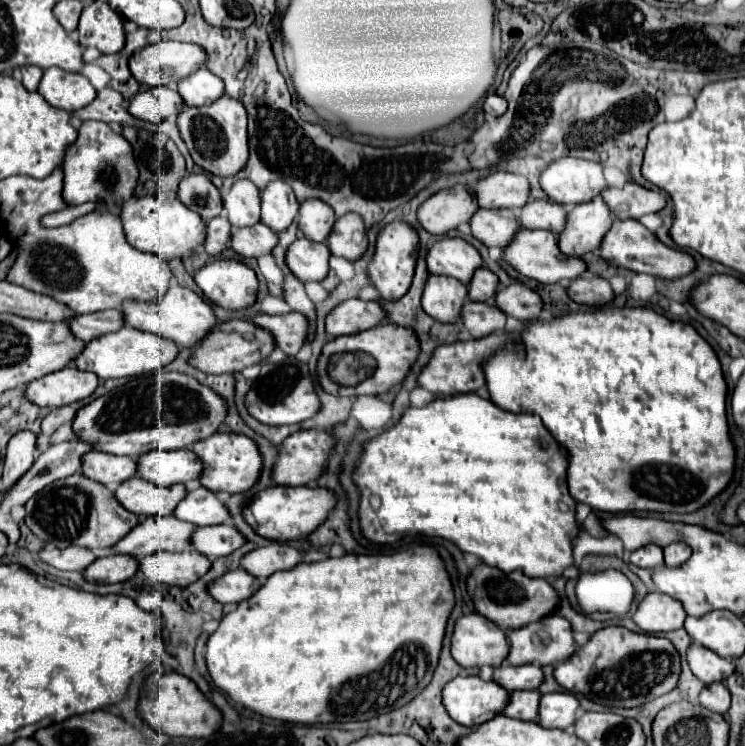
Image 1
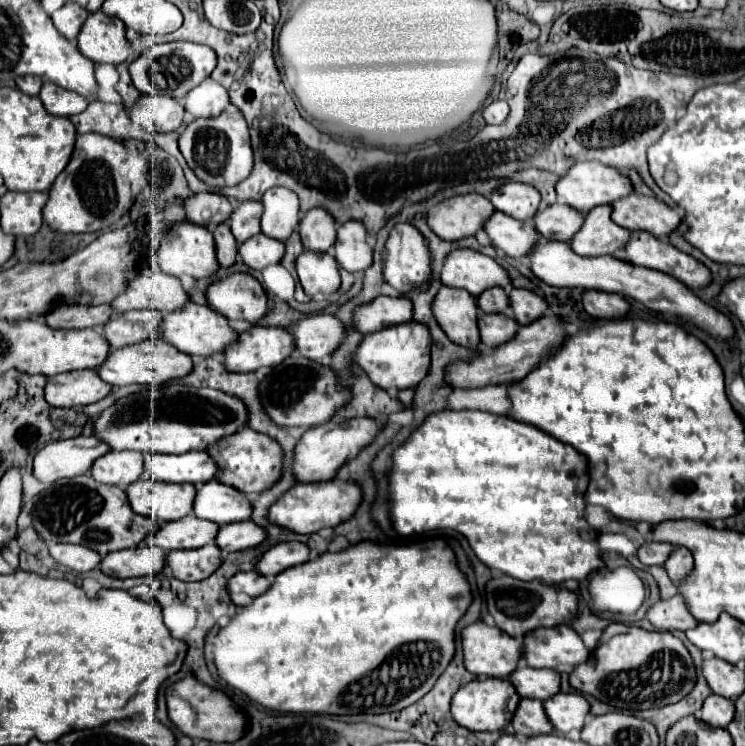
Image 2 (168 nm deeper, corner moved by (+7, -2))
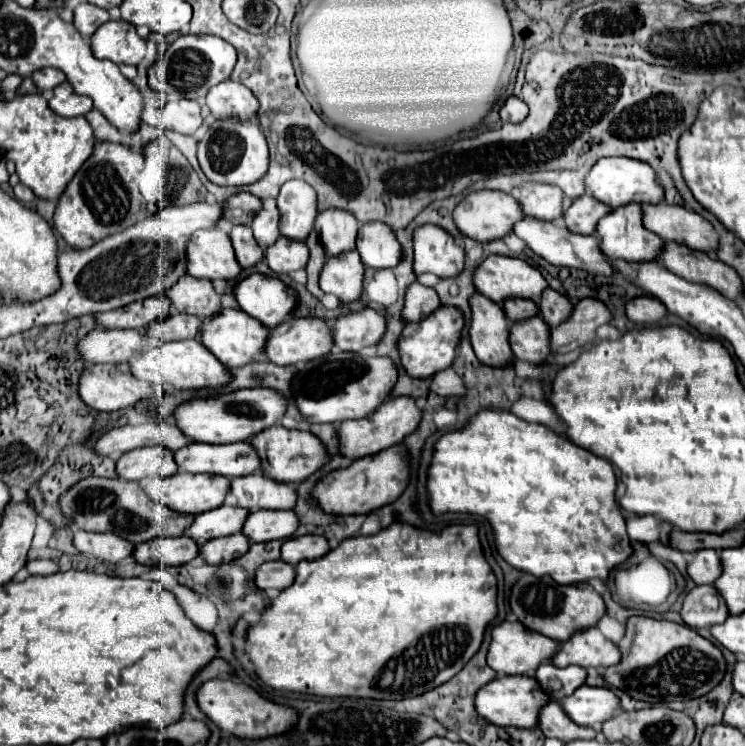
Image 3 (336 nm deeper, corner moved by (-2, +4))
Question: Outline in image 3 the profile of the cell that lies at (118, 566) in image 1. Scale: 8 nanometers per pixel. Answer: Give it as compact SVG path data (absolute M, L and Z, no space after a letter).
M156 537L146 545L136 545L132 559L140 565L184 565L198 557L198 545L190 537Z

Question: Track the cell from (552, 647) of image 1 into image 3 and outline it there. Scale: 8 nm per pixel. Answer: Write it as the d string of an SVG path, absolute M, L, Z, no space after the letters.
M588 627L584 631L576 631L568 641L558 643L552 665L568 667L610 667L620 661L618 647L608 641L596 627Z

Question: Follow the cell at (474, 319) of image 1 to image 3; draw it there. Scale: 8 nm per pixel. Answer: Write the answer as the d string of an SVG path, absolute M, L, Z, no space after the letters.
M540 315L528 317L526 321L512 321L508 341L516 359L542 363L550 355L548 325Z

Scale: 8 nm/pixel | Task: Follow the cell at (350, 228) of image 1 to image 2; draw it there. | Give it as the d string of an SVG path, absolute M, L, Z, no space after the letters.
M347 221L337 229L335 259L349 273L363 273L373 263L373 247L367 243L367 231L361 221Z

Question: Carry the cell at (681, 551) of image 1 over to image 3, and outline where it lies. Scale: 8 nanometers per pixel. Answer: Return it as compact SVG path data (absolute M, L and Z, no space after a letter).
M716 549L696 551L686 567L696 585L712 585L720 577L720 553Z

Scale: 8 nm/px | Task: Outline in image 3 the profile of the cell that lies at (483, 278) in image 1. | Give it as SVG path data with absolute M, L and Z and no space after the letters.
M508 297L504 299L504 313L510 321L522 321L530 315L538 313L538 307L532 299L522 299L522 297Z

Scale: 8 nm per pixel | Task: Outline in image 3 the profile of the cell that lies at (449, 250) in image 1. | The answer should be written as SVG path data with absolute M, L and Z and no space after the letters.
M490 255L476 265L472 273L474 287L496 303L506 297L526 297L538 301L540 293L548 287L538 269L526 261L506 255Z

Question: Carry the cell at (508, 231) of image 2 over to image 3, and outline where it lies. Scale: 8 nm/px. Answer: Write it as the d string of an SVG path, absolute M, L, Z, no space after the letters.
M524 217L522 221L518 221L512 229L524 243L528 249L532 249L536 255L544 257L548 263L552 265L564 265L564 267L578 267L584 269L588 273L600 273L606 277L612 277L614 271L610 269L610 261L600 253L598 249L598 237L590 235L574 235L570 233L564 225L556 225L550 221L540 221L534 217Z

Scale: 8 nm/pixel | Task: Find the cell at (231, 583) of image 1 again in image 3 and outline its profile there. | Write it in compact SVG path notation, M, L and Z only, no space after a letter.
M282 559L268 561L258 567L254 583L258 589L286 589L294 581L294 567L286 565Z

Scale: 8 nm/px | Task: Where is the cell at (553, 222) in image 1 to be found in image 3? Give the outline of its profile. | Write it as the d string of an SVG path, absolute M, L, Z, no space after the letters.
M582 195L572 201L572 205L564 211L564 225L568 231L578 235L592 235L596 229L596 221L602 219L610 211L608 205L600 203L590 195Z

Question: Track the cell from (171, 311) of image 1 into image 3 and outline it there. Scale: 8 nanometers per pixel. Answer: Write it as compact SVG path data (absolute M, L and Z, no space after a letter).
M220 309L214 317L204 317L198 333L200 343L216 355L216 359L226 367L240 367L252 361L254 355L260 355L268 337L268 329L262 327L256 319L242 313L240 309Z

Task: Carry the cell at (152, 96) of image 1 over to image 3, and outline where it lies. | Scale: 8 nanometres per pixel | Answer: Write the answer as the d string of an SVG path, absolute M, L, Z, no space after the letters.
M170 99L158 113L158 127L162 131L170 129L182 135L194 135L196 129L202 125L200 105L190 99Z

